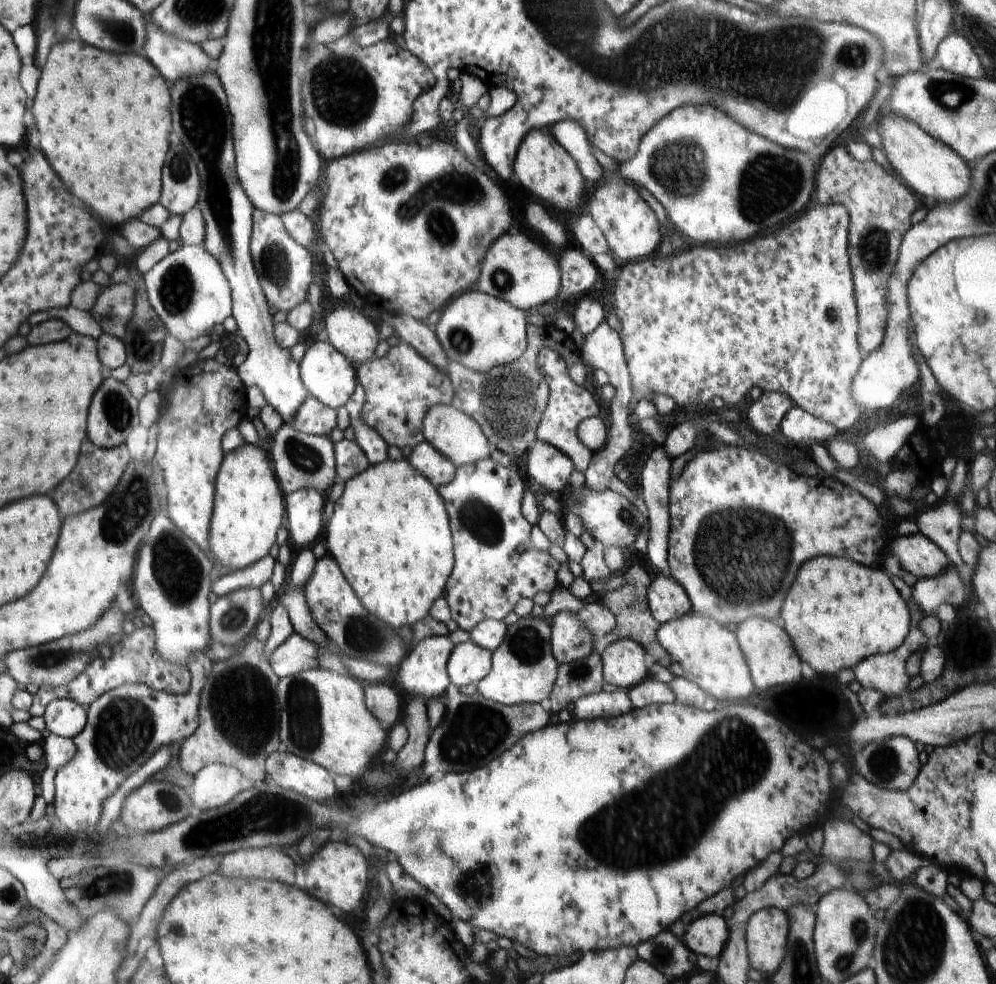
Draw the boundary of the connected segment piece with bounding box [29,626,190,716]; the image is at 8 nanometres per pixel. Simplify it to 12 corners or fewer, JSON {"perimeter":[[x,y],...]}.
{"perimeter":[[151,626],[135,628],[68,685],[42,685],[31,716],[54,699],[86,709],[105,692],[140,683],[186,694],[190,672],[164,662]]}

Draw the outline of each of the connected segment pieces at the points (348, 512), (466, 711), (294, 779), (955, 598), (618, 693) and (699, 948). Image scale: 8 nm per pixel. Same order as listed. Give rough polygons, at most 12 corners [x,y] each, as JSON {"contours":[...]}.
{"contours":[[[408,458],[344,485],[324,531],[395,631],[454,566],[440,495]],[[450,688],[422,774],[482,768],[549,724],[538,703]],[[272,752],[278,786],[322,803],[338,798],[331,772],[294,753]],[[949,564],[937,577],[916,579],[911,600],[918,618],[940,604],[964,604],[968,588]],[[625,689],[600,691],[575,702],[574,718],[596,720],[634,709]],[[723,915],[694,917],[683,940],[694,953],[724,953],[728,926]]]}

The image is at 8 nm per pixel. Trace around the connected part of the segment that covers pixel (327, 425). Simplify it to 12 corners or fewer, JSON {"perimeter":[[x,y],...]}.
{"perimeter":[[313,396],[300,406],[294,430],[330,436],[336,411]]}

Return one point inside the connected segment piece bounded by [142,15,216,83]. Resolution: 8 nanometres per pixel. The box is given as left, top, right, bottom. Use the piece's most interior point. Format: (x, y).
(177, 58)

